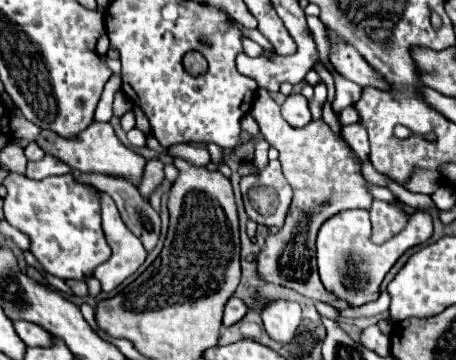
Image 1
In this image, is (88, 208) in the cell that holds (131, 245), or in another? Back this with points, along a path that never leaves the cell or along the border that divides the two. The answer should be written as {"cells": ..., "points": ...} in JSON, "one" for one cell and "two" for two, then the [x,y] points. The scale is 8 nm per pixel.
{"cells":"two","points":[[93,277],[93,270],[96,270],[99,264],[106,262],[111,255],[110,246],[107,244],[104,232],[102,231],[99,192]]}

